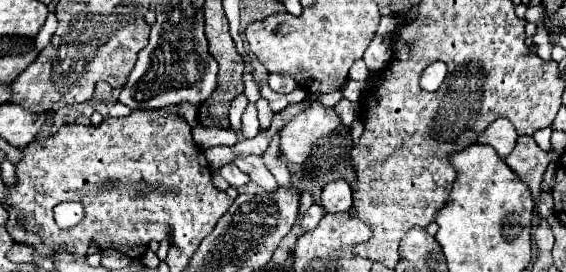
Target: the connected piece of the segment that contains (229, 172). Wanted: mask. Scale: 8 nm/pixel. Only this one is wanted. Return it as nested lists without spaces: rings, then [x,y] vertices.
[[[233,163],[223,165],[223,167],[219,169],[219,173],[221,173],[221,175],[229,181],[229,185],[233,185],[233,187],[243,187],[243,185],[249,183],[249,177],[247,177],[241,169],[237,169]]]

